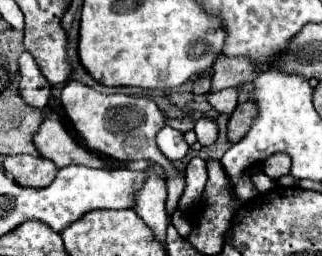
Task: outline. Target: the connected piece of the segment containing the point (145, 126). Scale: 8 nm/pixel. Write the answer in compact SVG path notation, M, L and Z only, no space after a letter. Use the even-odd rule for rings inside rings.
M67 82L67 86L61 92L61 104L69 120L73 122L73 128L81 136L81 140L87 144L89 150L101 154L101 156L113 156L113 160L151 160L159 164L165 170L167 180L167 214L171 216L177 206L179 198L185 190L185 176L169 162L155 144L155 134L159 128L165 126L165 114L157 108L157 104L149 98L133 98L125 94L101 94L93 90L91 86L83 82Z

